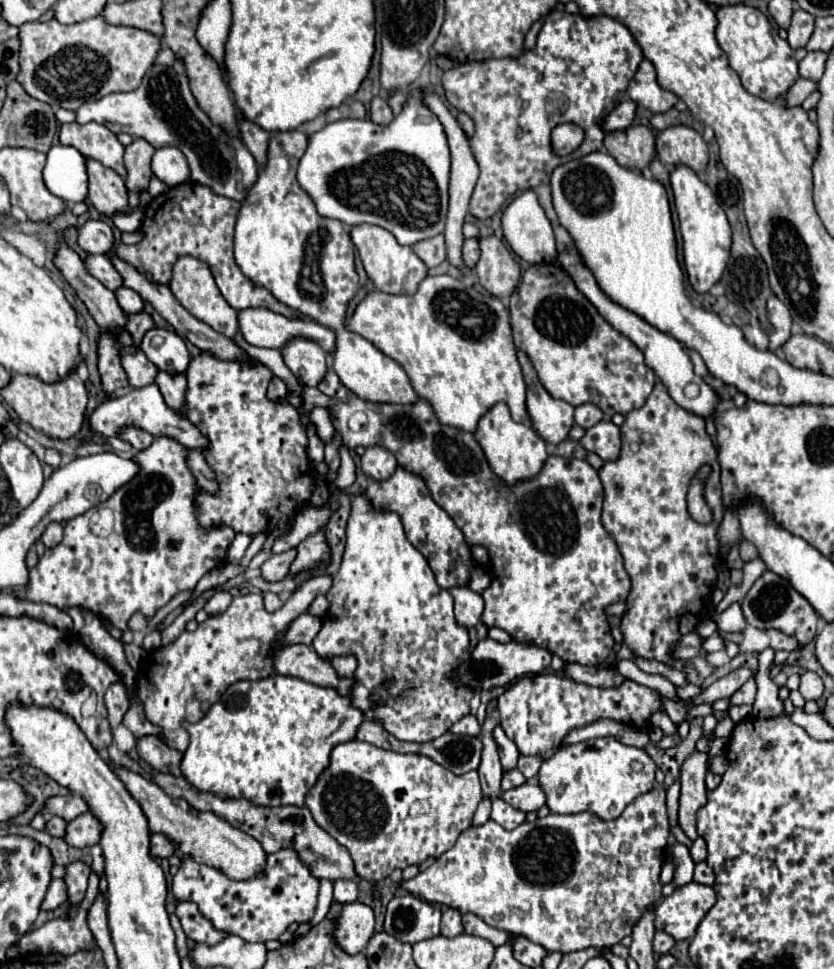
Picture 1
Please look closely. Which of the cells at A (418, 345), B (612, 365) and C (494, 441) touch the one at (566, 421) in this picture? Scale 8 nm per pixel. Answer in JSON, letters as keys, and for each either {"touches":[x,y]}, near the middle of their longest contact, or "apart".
{"A":{"touches":[525,384]},"B":{"touches":[540,381]},"C":{"touches":[537,433]}}

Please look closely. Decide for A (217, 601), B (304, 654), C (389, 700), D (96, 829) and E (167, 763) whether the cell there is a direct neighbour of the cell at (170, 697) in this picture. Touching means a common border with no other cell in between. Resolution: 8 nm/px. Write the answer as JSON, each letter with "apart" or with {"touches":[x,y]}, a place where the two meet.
{"A":{"touches":[225,610]},"B":{"touches":[273,658]},"C":{"touches":[330,586]},"D":"apart","E":{"touches":[171,747]}}

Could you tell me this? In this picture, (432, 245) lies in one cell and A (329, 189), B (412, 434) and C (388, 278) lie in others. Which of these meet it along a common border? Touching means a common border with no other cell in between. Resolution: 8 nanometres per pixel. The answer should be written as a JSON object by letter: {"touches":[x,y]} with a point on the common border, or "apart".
{"A":{"touches":[426,239]},"B":"apart","C":{"touches":[419,258]}}

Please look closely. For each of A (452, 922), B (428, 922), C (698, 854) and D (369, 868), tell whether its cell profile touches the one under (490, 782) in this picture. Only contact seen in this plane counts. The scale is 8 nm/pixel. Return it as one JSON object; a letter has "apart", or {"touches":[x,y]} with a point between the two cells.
{"A":"apart","B":"apart","C":"apart","D":{"touches":[480,784]}}

